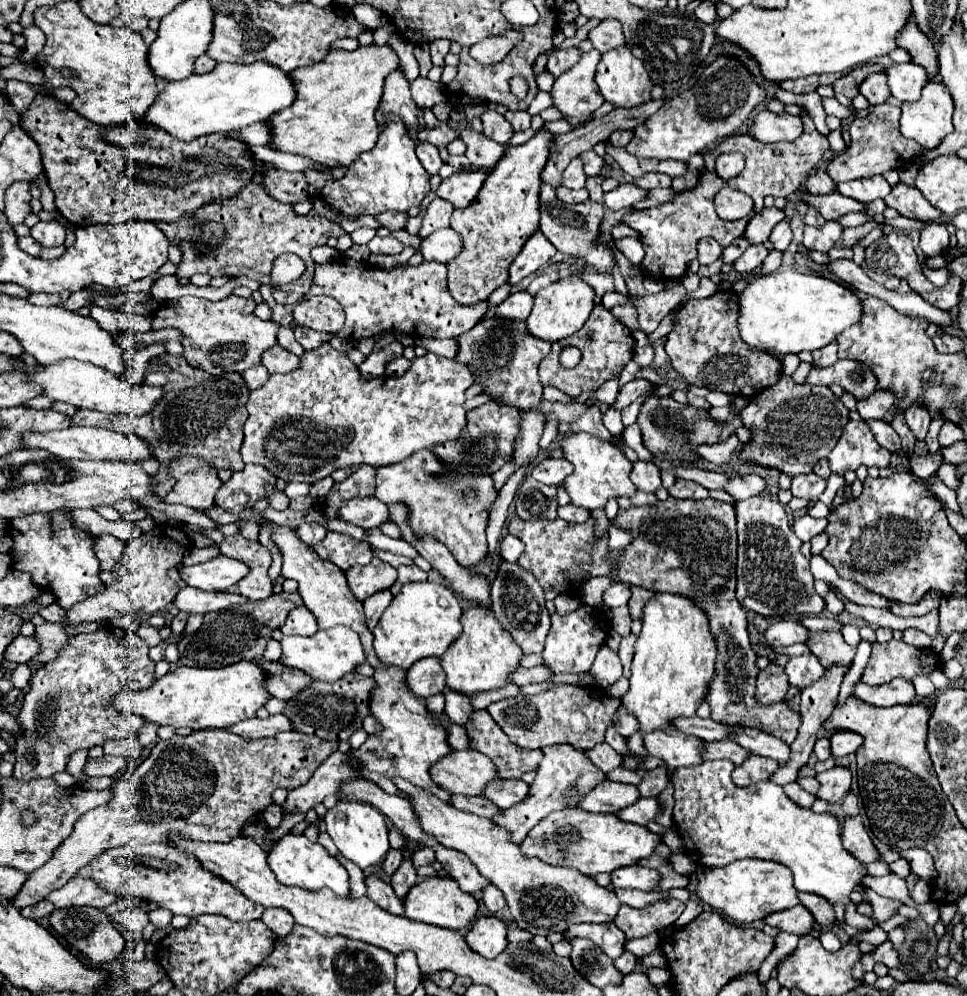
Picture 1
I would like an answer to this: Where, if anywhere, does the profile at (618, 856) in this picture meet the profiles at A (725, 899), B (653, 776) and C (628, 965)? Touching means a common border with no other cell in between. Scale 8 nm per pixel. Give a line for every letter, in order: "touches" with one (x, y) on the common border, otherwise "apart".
A: apart
B: apart
C: apart

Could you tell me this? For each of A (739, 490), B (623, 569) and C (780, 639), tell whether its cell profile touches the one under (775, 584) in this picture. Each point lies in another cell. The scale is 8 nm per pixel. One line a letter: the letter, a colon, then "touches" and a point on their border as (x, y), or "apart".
A: touches (750, 497)
B: touches (736, 560)
C: touches (786, 617)

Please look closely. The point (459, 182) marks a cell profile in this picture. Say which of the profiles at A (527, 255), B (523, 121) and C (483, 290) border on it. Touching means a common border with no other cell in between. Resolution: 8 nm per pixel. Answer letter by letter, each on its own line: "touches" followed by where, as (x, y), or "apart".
A: apart
B: apart
C: touches (474, 198)

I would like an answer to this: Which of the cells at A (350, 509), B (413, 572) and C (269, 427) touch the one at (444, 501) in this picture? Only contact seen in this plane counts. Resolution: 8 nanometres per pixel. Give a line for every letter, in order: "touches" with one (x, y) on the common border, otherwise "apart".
A: touches (380, 500)
B: apart
C: touches (404, 459)

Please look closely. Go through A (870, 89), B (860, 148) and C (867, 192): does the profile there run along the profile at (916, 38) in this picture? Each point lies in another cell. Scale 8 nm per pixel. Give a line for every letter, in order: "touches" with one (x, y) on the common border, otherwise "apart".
A: apart
B: apart
C: apart

